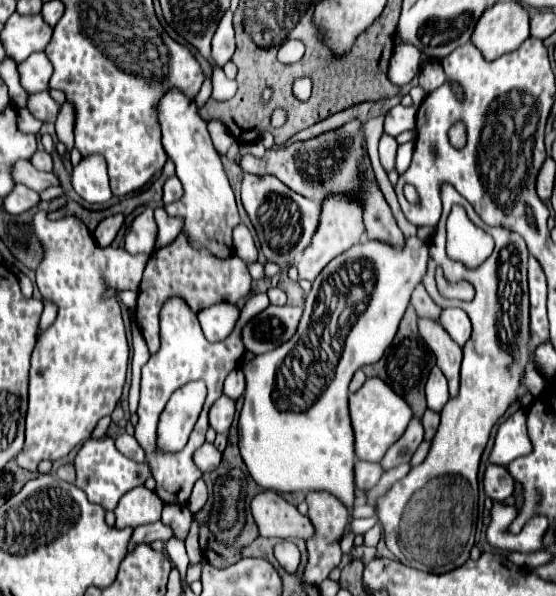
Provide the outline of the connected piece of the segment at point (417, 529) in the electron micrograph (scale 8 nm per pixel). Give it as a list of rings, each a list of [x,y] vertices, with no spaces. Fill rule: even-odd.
[[[448,183],[442,185],[442,214],[436,233],[430,241],[430,261],[428,261],[428,273],[424,277],[424,287],[428,291],[428,295],[434,299],[436,305],[440,305],[442,309],[446,307],[460,307],[468,313],[468,317],[472,319],[472,337],[470,341],[464,345],[464,361],[462,361],[462,371],[460,371],[460,391],[456,399],[450,399],[444,409],[442,409],[442,419],[440,419],[440,427],[432,439],[432,449],[428,453],[428,457],[412,467],[412,471],[398,483],[394,483],[394,487],[390,487],[384,497],[376,499],[374,507],[376,507],[376,515],[380,519],[380,525],[384,527],[384,539],[386,545],[390,547],[390,551],[408,567],[416,567],[420,571],[428,571],[428,573],[446,573],[452,571],[456,567],[460,567],[464,561],[468,561],[470,557],[470,549],[474,545],[474,505],[478,499],[478,467],[480,467],[480,459],[482,453],[486,449],[486,443],[490,439],[492,427],[498,423],[498,419],[516,403],[518,399],[518,391],[522,387],[522,375],[524,371],[530,367],[530,299],[528,299],[528,281],[526,281],[526,261],[528,261],[528,249],[524,239],[514,233],[514,231],[506,231],[502,227],[486,227],[486,223],[474,213],[472,205]],[[450,203],[458,203],[466,209],[468,217],[472,219],[474,225],[478,225],[480,229],[484,229],[488,235],[492,235],[496,247],[494,253],[488,257],[488,261],[484,261],[478,269],[470,271],[466,269],[462,263],[454,263],[446,257],[446,222],[450,213]],[[508,247],[508,261],[514,267],[514,285],[512,285],[512,303],[500,303],[498,297],[498,265],[500,265],[500,251]],[[436,267],[444,269],[444,277],[450,283],[458,283],[460,279],[468,281],[474,285],[476,289],[476,297],[470,303],[464,301],[452,301],[452,299],[442,299],[440,293],[436,291],[436,283],[434,283],[434,269]]]

